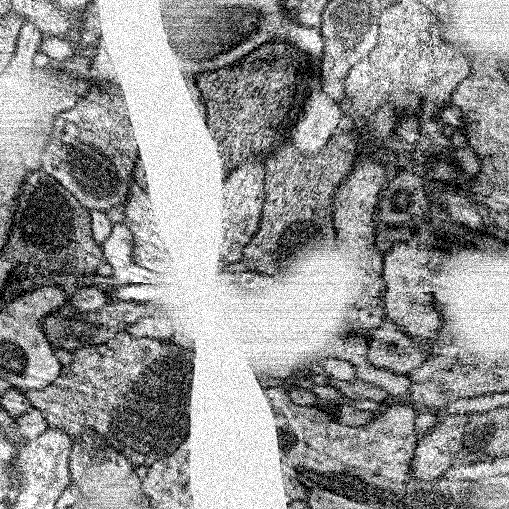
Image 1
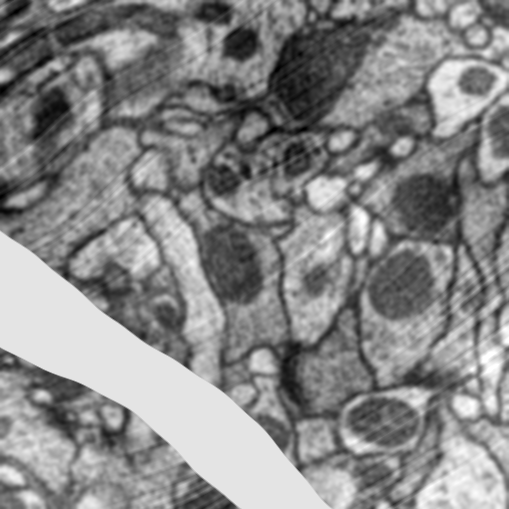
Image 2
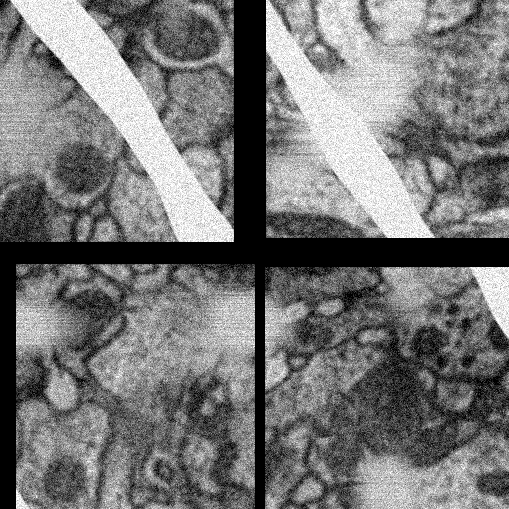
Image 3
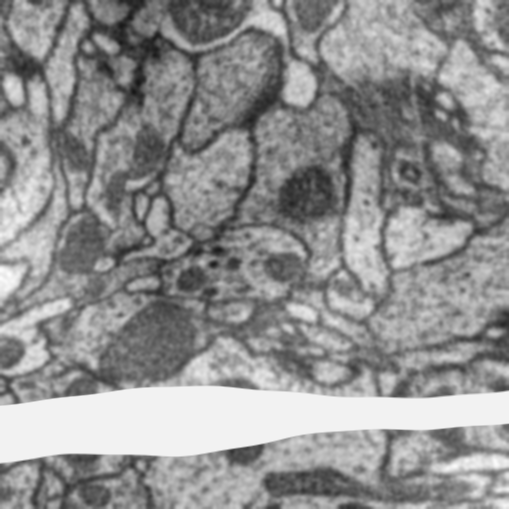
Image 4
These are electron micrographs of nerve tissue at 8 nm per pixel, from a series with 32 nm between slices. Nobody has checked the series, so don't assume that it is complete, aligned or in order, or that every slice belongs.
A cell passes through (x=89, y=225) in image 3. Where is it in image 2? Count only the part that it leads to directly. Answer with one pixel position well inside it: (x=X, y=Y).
(x=379, y=244)

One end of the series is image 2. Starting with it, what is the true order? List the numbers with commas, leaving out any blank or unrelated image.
2, 1, 4, 3

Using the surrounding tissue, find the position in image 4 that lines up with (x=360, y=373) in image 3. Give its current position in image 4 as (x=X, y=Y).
(x=129, y=314)

